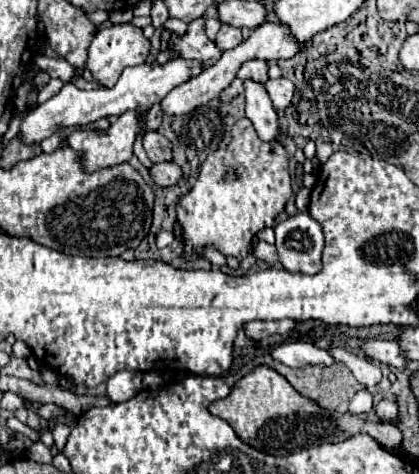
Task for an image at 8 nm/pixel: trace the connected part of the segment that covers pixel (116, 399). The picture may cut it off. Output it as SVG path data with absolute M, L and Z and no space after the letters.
M119 371L107 381L107 397L113 403L123 403L139 393L139 373L133 371Z

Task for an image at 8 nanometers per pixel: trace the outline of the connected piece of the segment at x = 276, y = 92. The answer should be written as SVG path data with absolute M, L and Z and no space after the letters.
M285 77L269 79L265 83L265 87L267 87L267 93L273 101L275 111L281 111L281 109L291 105L291 99L293 99L293 93L295 93L295 85L291 83L291 79L285 79Z

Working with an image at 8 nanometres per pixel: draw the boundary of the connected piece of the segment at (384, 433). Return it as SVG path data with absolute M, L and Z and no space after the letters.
M259 365L251 373L241 377L231 387L231 393L225 399L213 401L209 405L209 411L225 419L235 429L241 441L269 455L289 455L293 451L323 443L339 443L357 433L369 433L385 449L399 447L403 439L401 431L393 423L369 421L353 413L331 413L323 411L319 405L315 413L315 403L311 399L299 395L291 387L291 383L283 379L283 375L265 365Z

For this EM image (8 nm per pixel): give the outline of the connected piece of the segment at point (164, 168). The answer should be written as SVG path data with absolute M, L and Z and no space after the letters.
M155 163L155 165L149 169L149 175L151 175L151 179L155 181L155 185L159 185L159 187L175 185L175 183L183 177L181 167L175 165L175 163Z

